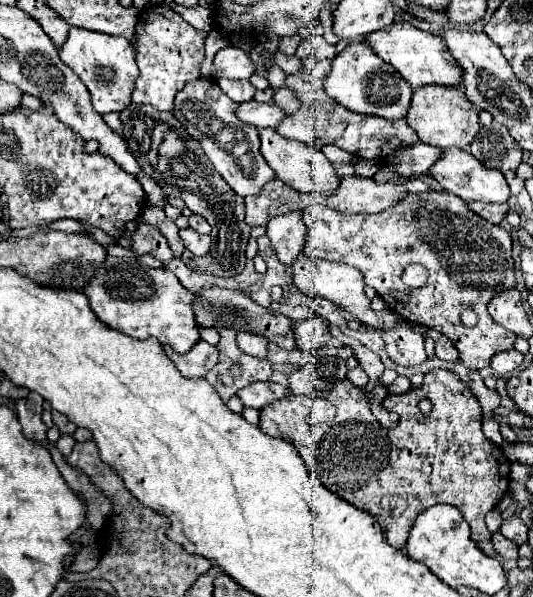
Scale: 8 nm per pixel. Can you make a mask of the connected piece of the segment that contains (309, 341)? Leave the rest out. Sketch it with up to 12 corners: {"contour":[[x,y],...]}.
{"contour":[[320,314],[296,324],[298,348],[316,350],[332,338]]}

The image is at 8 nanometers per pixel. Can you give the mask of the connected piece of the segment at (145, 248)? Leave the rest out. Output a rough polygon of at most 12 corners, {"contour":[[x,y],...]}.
{"contour":[[134,222],[130,250],[152,254],[164,266],[174,260],[166,236],[156,226]]}

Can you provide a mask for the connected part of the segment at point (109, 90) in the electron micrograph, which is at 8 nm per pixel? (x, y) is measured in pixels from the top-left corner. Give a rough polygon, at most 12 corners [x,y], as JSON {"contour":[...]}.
{"contour":[[72,26],[60,58],[98,114],[130,104],[138,78],[126,38]]}

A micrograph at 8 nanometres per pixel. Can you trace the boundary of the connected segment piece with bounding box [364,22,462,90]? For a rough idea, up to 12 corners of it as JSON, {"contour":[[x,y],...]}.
{"contour":[[394,22],[364,42],[416,90],[458,86],[442,38]]}

